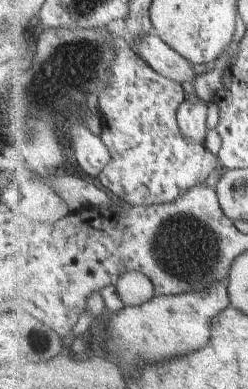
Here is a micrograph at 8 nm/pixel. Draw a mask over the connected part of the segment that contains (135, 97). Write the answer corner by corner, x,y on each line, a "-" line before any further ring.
112,34
111,41
117,50
116,59
113,60
109,73
109,84
97,95
103,125
99,136
109,148
111,161
98,179
103,186
120,199
121,203
129,206
149,207
150,205
175,203
181,197
185,197
189,189
205,183
213,171
221,170
220,161
217,154
209,150
205,143
194,145
189,141
178,125
177,114
181,103
185,101
183,85
166,78
164,74
157,73
157,70
136,53
125,37

